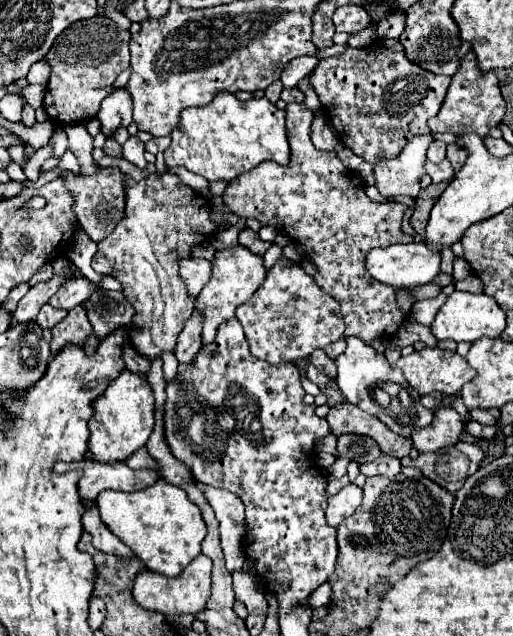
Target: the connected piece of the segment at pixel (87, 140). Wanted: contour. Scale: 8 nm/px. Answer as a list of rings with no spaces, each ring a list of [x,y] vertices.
[[[74,124],[74,126],[64,126],[66,134],[68,134],[68,148],[74,152],[74,156],[78,158],[80,164],[80,174],[82,176],[92,176],[92,174],[100,174],[100,166],[96,166],[94,158],[92,158],[92,150],[94,150],[94,138],[86,132],[84,124]]]

